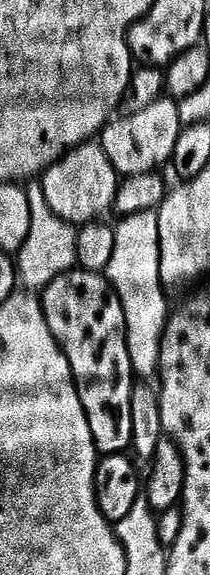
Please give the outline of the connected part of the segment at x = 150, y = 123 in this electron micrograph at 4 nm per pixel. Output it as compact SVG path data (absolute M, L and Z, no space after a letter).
M165 95L160 101L151 103L151 107L143 107L143 111L118 116L112 123L106 124L99 134L99 144L104 160L109 160L122 178L156 173L162 168L160 165L168 166L172 162L182 128L180 104Z

